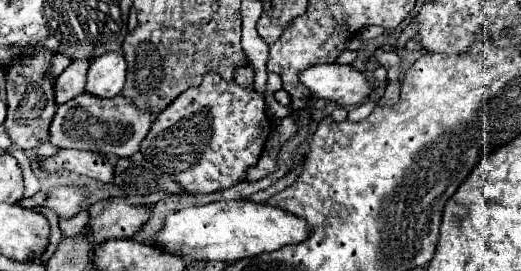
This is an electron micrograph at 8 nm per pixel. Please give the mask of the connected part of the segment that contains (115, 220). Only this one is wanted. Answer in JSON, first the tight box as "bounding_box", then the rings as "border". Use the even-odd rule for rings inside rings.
{"bounding_box":[89,198,151,246],"border":[[[107,198],[89,206],[93,246],[111,238],[129,238],[151,216],[151,206],[129,204],[127,198]]]}

